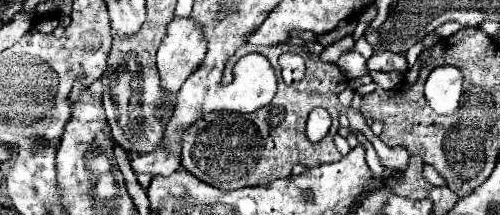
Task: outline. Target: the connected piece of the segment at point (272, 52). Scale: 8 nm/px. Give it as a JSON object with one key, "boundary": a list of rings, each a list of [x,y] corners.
{"boundary":[[[258,47],[258,49],[256,49],[256,53],[262,53],[262,55],[266,55],[266,59],[270,59],[272,67],[276,69],[276,75],[280,75],[278,55],[280,55],[280,53],[284,53],[284,51],[286,51],[286,49],[280,49],[280,47]]]}

